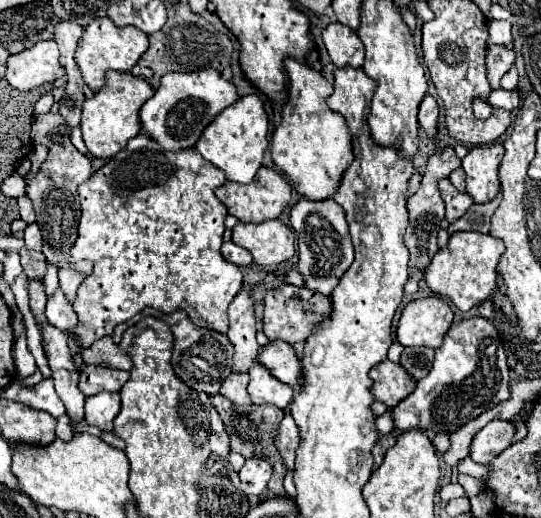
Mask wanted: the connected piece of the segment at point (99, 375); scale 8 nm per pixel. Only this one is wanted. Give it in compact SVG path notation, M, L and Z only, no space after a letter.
M88 365L84 371L80 371L80 391L90 397L100 391L112 391L118 393L122 385L128 381L130 373L120 369L98 369L98 365Z

